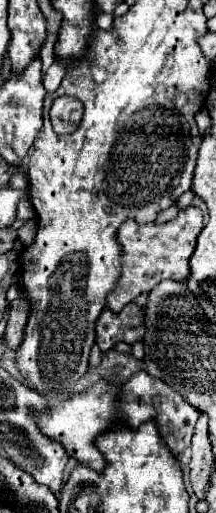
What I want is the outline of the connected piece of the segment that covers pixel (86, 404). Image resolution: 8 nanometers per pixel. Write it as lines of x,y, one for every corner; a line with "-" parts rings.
137,372
123,386
101,380
99,384
91,386
87,392
75,394
69,402
51,406
47,414
39,416
37,424
47,436
59,440
63,448
71,452
79,462
89,464
95,470
101,470
105,466
105,460
97,450
91,448
95,436
101,434
101,430
111,428
115,422
123,422
137,428
141,422
147,422
149,418
157,420
161,438
179,456
191,444
191,436
193,436
195,422
199,418
199,412
163,380
157,380
149,376
147,372

